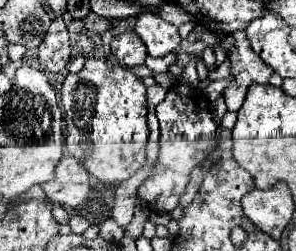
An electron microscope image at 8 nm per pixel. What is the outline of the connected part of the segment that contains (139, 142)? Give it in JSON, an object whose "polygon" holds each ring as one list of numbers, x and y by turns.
{"polygon":[[89,57,77,75,67,75,61,85,67,121,67,151,83,161,87,173,105,185,119,185,145,165,147,97,141,79,121,65]]}

